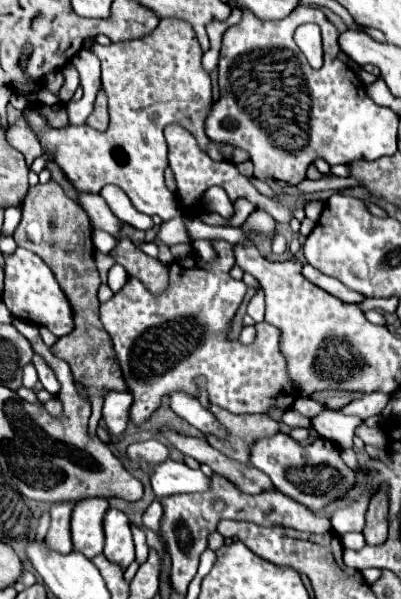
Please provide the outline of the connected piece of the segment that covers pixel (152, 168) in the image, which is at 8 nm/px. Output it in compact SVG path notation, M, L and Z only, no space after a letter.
M162 19L158 23L158 27L142 39L110 43L106 47L98 45L98 43L90 43L90 51L102 63L102 89L108 97L108 113L110 113L108 129L104 133L94 131L90 127L54 129L54 127L50 127L48 119L36 111L34 101L28 101L26 109L22 111L26 123L36 133L42 149L54 157L54 161L62 167L62 171L74 183L76 189L98 193L104 185L112 183L112 185L118 185L120 189L124 189L124 193L130 197L132 205L146 215L160 215L162 221L182 215L184 213L182 205L178 203L176 195L168 191L164 181L164 171L168 166L168 147L163 133L166 125L176 123L176 125L186 127L188 131L192 131L192 135L196 137L196 143L200 145L202 151L208 151L208 145L216 145L226 161L232 161L232 153L234 153L232 145L210 141L206 135L204 119L206 119L208 111L212 109L212 83L210 83L210 75L200 65L202 49L196 41L192 27L180 19Z

